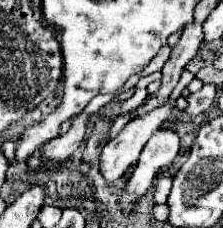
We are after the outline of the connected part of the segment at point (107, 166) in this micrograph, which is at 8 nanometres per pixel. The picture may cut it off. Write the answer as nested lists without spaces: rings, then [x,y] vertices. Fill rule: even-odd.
[[[183,70],[181,80],[179,80],[179,84],[175,86],[175,90],[173,90],[173,94],[171,94],[171,98],[169,98],[169,102],[167,102],[165,106],[155,108],[153,112],[149,112],[149,114],[145,114],[145,116],[141,116],[141,118],[135,118],[135,120],[131,120],[131,122],[127,122],[127,126],[121,130],[121,134],[119,134],[115,140],[109,140],[109,142],[103,146],[103,152],[101,152],[101,158],[99,158],[99,170],[101,170],[101,176],[103,176],[105,180],[117,180],[117,178],[121,178],[131,166],[135,166],[135,162],[139,160],[139,154],[141,154],[143,146],[149,142],[151,134],[171,116],[171,112],[173,112],[173,108],[175,108],[175,100],[181,96],[181,92],[189,86],[189,82],[191,82],[193,78],[195,78],[195,76],[193,76],[189,70]]]

